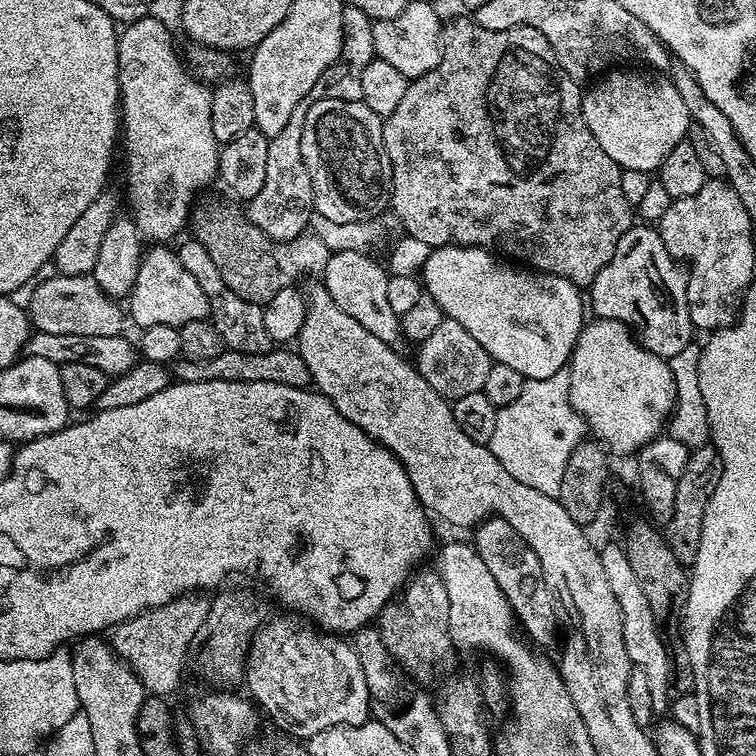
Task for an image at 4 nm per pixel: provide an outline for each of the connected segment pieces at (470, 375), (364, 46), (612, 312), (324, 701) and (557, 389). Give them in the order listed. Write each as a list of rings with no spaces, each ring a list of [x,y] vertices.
[[[444,319],[426,338],[418,345],[420,352],[414,359],[415,367],[419,368],[422,378],[438,390],[438,394],[445,398],[457,400],[466,394],[483,392],[486,374],[490,374],[490,366],[494,363],[491,356],[488,356],[486,350],[482,350],[477,340],[470,335],[462,326],[458,326],[456,320]]]
[[[345,3],[342,10],[342,26],[344,27],[344,45],[340,51],[340,59],[328,68],[314,82],[314,90],[298,106],[294,106],[294,114],[290,114],[290,122],[279,134],[274,134],[268,141],[266,157],[266,183],[262,190],[247,201],[246,215],[254,226],[258,226],[274,242],[289,241],[298,238],[309,227],[308,219],[313,219],[312,183],[310,170],[306,170],[306,162],[302,158],[302,126],[306,122],[306,110],[314,100],[323,100],[326,94],[338,94],[341,100],[359,100],[362,94],[362,70],[374,59],[374,22],[358,6]]]
[[[640,222],[626,230],[622,238],[618,238],[618,246],[614,250],[614,258],[598,270],[598,274],[592,280],[590,291],[590,308],[596,311],[595,315],[602,320],[620,320],[623,324],[631,326],[638,333],[640,344],[646,350],[650,350],[656,356],[671,358],[680,350],[686,348],[694,340],[694,329],[690,322],[690,310],[688,309],[687,295],[682,294],[682,288],[672,284],[668,272],[678,268],[677,261],[666,250],[659,231],[647,223]]]
[[[284,614],[288,616],[276,616],[260,625],[257,633],[252,638],[251,645],[248,650],[248,662],[246,665],[246,685],[252,693],[251,699],[255,701],[261,709],[265,708],[270,715],[276,719],[276,724],[281,728],[281,733],[287,734],[292,738],[307,738],[318,734],[327,728],[338,728],[341,724],[367,724],[370,720],[370,697],[368,695],[368,687],[366,686],[366,674],[362,674],[362,662],[358,658],[355,647],[351,643],[348,644],[347,639],[341,638],[339,635],[321,630],[319,627],[313,626],[307,619],[297,618],[292,614]]]
[[[565,367],[550,374],[550,378],[525,380],[519,398],[497,411],[494,434],[486,443],[494,458],[498,458],[518,482],[533,490],[542,490],[547,496],[556,496],[562,486],[566,462],[585,436],[584,416],[576,412],[570,402],[568,369]]]

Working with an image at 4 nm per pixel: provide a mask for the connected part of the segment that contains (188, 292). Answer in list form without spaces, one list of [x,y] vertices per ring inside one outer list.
[[[156,244],[141,255],[138,276],[128,295],[129,319],[146,329],[156,325],[180,327],[186,322],[207,319],[211,315],[211,304],[201,284],[182,266],[179,255],[167,245]]]

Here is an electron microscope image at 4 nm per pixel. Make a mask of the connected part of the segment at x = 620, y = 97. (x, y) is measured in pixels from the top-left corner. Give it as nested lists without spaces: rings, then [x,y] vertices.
[[[609,71],[591,85],[593,88],[589,92],[587,89],[583,93],[580,105],[586,126],[590,126],[590,134],[598,138],[598,146],[614,158],[620,169],[652,174],[659,169],[666,154],[689,135],[690,117],[686,102],[682,102],[682,94],[678,94],[671,79],[664,77],[663,80],[660,74],[643,76],[640,72],[643,71]]]

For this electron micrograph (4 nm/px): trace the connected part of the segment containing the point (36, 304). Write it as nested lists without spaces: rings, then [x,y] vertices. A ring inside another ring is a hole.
[[[90,274],[62,275],[47,279],[38,286],[28,307],[31,325],[37,332],[75,334],[83,337],[112,337],[121,335],[126,324],[125,311],[113,297],[101,290]]]

